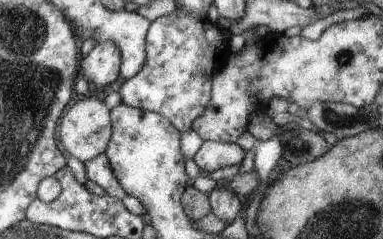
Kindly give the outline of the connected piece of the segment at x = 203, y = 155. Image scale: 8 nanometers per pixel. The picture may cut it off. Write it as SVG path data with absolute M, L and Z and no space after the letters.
M204 141L194 155L196 164L206 173L211 173L225 166L241 164L246 151L237 143Z

